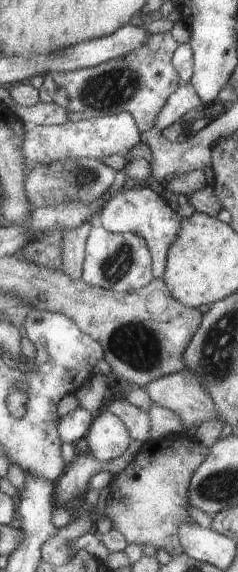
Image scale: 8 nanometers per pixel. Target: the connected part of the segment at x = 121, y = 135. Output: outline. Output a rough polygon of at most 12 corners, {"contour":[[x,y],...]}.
{"contour":[[128,113],[25,130],[26,171],[58,159],[126,156]]}

